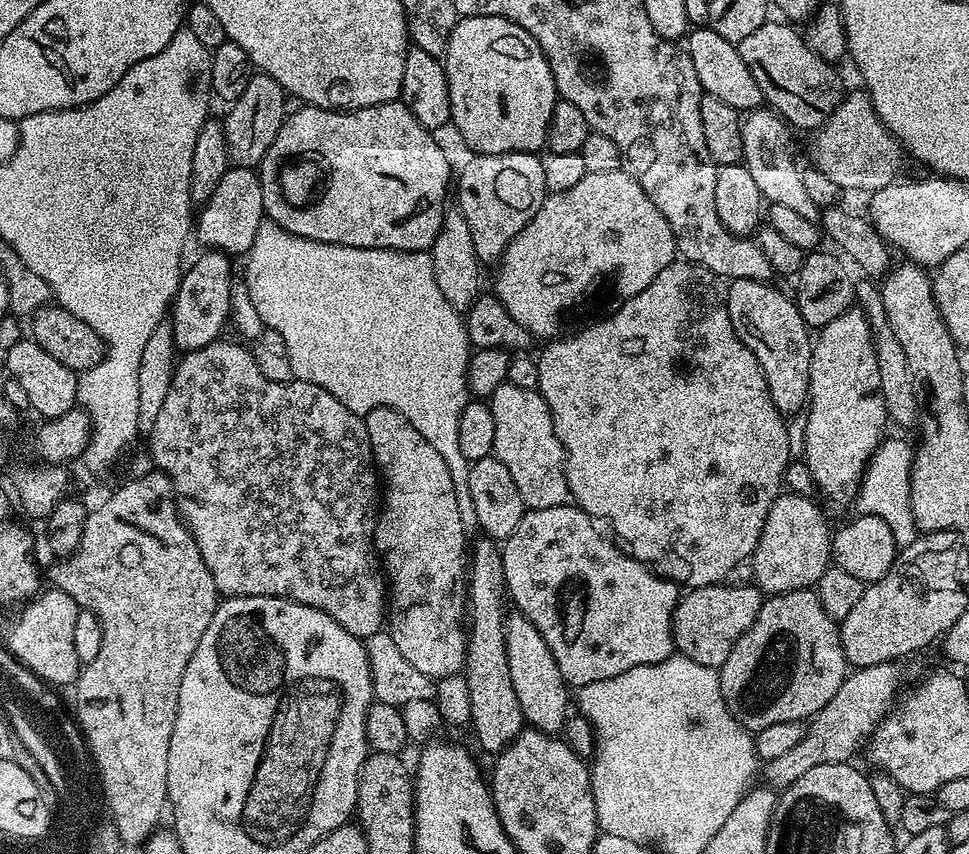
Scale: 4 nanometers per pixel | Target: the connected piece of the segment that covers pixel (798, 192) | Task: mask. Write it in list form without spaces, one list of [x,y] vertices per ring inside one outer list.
[[[761,106],[745,115],[740,121],[742,128],[743,164],[750,170],[758,190],[768,204],[786,206],[802,218],[815,224],[820,223],[820,209],[802,187],[801,165],[796,165],[796,156],[792,153],[792,136],[789,125],[783,116],[767,107]]]

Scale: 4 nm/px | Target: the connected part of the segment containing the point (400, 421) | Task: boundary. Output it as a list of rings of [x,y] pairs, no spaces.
[[[379,408],[363,417],[366,434],[370,434],[372,458],[382,481],[382,507],[376,517],[374,547],[382,561],[390,585],[390,615],[386,624],[402,657],[411,666],[434,681],[455,676],[463,669],[468,649],[466,635],[466,539],[462,532],[454,482],[442,454],[410,426],[398,410]]]

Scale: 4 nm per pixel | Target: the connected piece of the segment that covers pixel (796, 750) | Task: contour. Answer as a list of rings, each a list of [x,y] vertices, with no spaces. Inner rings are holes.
[[[893,662],[849,671],[838,694],[834,694],[834,698],[830,698],[830,702],[822,706],[820,713],[812,717],[802,742],[798,742],[798,746],[793,746],[786,754],[763,765],[762,776],[764,772],[765,778],[769,780],[765,781],[783,790],[798,782],[798,778],[802,778],[802,774],[806,774],[806,770],[813,766],[849,763],[853,759],[852,755],[859,748],[861,751],[862,745],[897,703],[898,693],[901,691],[900,667],[899,663]]]

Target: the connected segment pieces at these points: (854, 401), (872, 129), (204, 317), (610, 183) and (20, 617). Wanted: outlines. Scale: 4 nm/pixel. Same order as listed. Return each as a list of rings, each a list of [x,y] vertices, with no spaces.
[[[853,306],[845,310],[842,314],[838,314],[838,318],[834,318],[834,322],[830,322],[826,327],[819,329],[815,333],[814,343],[812,345],[812,361],[810,362],[810,382],[808,383],[808,403],[806,408],[806,430],[805,430],[805,448],[802,455],[803,462],[808,463],[808,472],[812,475],[814,483],[820,487],[820,492],[832,504],[848,504],[851,505],[857,496],[860,488],[860,482],[864,476],[868,461],[876,452],[882,440],[885,439],[884,427],[889,427],[888,411],[884,405],[884,399],[880,393],[880,383],[878,382],[878,358],[874,350],[874,342],[872,341],[872,331],[868,325],[868,320],[864,317],[859,307]]]
[[[849,91],[830,114],[830,118],[821,128],[815,129],[811,133],[812,141],[808,144],[808,156],[811,167],[822,170],[822,174],[827,174],[842,190],[848,188],[852,192],[864,192],[871,194],[882,190],[882,186],[890,186],[897,183],[900,167],[906,161],[906,153],[900,147],[900,142],[892,137],[892,132],[878,118],[878,114],[872,105],[872,99],[868,97],[867,91]]]
[[[204,250],[202,254],[183,269],[180,285],[172,300],[170,325],[173,341],[181,353],[202,350],[215,340],[221,339],[224,323],[229,323],[232,314],[232,264],[225,253]]]
[[[587,172],[582,182],[570,190],[545,195],[538,214],[534,214],[532,221],[508,243],[507,250],[495,265],[494,294],[504,303],[510,318],[514,318],[514,322],[518,322],[518,326],[525,328],[533,338],[556,338],[561,335],[560,319],[564,311],[577,307],[576,296],[580,296],[580,292],[584,292],[584,288],[588,288],[600,272],[616,268],[616,272],[620,272],[620,288],[633,296],[646,290],[646,286],[650,286],[650,282],[654,282],[654,278],[658,278],[658,274],[662,274],[662,270],[666,270],[666,266],[670,266],[677,256],[676,239],[670,230],[670,222],[662,218],[658,206],[650,202],[646,190],[638,186],[629,172]]]
[[[49,587],[41,591],[17,611],[16,621],[8,628],[7,649],[46,685],[71,685],[82,667],[78,650],[74,650],[74,622],[78,622],[80,611],[80,605],[62,589]]]

